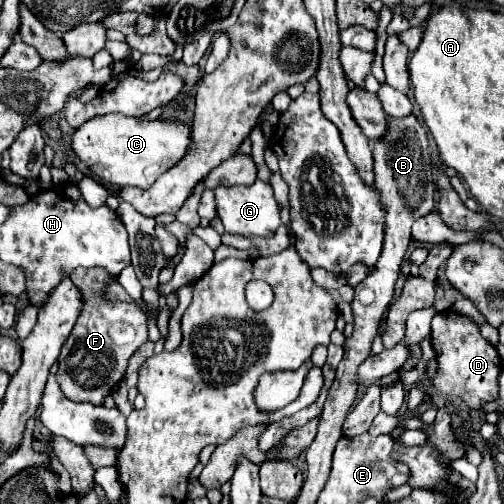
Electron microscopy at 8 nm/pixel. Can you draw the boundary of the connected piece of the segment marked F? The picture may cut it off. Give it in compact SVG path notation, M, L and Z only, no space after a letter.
M77 268L71 274L71 280L79 290L83 290L85 308L71 336L61 348L57 382L69 400L101 406L103 400L123 380L131 354L147 342L147 316L135 304L119 300L109 302L101 298L101 292L105 292L103 288L109 282L115 282L115 276L103 268Z

